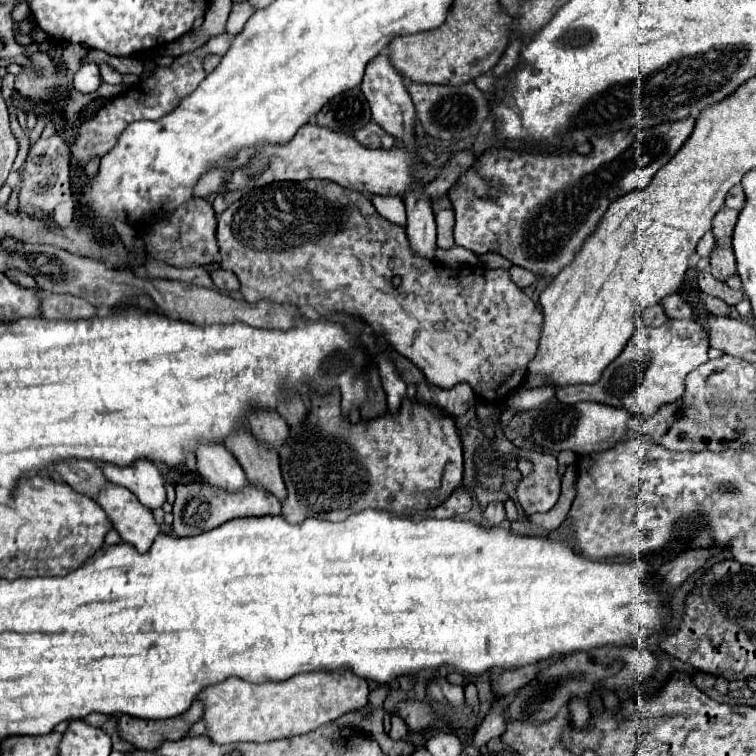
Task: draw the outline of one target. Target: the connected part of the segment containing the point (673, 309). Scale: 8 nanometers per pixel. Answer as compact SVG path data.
M679 294L665 296L663 300L659 300L659 304L663 306L667 318L677 318L677 320L693 318L693 310L691 310L691 306L689 306L689 304L687 304Z

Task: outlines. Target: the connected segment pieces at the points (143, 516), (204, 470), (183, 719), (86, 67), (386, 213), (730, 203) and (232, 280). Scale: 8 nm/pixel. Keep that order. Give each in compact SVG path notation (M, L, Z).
M109 482L103 486L95 502L105 510L125 544L135 546L141 554L153 544L159 534L159 524L155 522L151 510L145 508L133 492Z
M199 442L197 450L197 472L209 484L223 490L241 490L247 478L235 456L219 442Z
M195 700L191 708L167 720L143 720L135 716L119 718L119 736L139 750L155 750L165 740L181 740L189 728L203 716L203 702Z
M83 64L79 72L75 72L73 84L75 84L75 90L79 92L85 92L85 94L95 92L101 84L101 74L99 74L97 64Z
M371 196L371 204L385 220L397 226L405 226L405 204L399 196Z
M737 184L737 186L733 186L733 188L727 192L725 206L727 206L727 208L733 208L733 210L741 210L741 208L743 208L743 202L745 202L743 186L741 186L741 184Z
M217 268L217 270L211 272L211 278L213 278L213 282L215 282L215 286L219 290L225 290L225 292L239 290L239 278L233 272L227 272L227 270Z

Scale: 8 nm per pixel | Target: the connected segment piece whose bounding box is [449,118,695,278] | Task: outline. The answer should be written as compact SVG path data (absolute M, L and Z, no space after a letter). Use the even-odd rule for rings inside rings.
M683 118L677 122L663 122L647 130L625 128L605 136L593 136L593 150L589 154L533 154L509 148L491 148L483 152L473 166L475 172L493 186L493 192L485 198L459 184L449 190L449 200L457 218L455 244L475 254L497 252L515 266L531 270L537 276L553 278L575 258L583 242L597 230L597 224L607 212L609 204L627 192L647 186L655 172L685 144L693 132L693 126L695 118Z

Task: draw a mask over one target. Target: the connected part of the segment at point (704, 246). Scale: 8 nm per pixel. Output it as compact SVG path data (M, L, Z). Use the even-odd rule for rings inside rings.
M707 232L707 234L697 242L695 252L697 252L701 258L709 258L709 254L711 254L713 246L715 246L715 238L713 238L713 234L711 234L711 232Z

